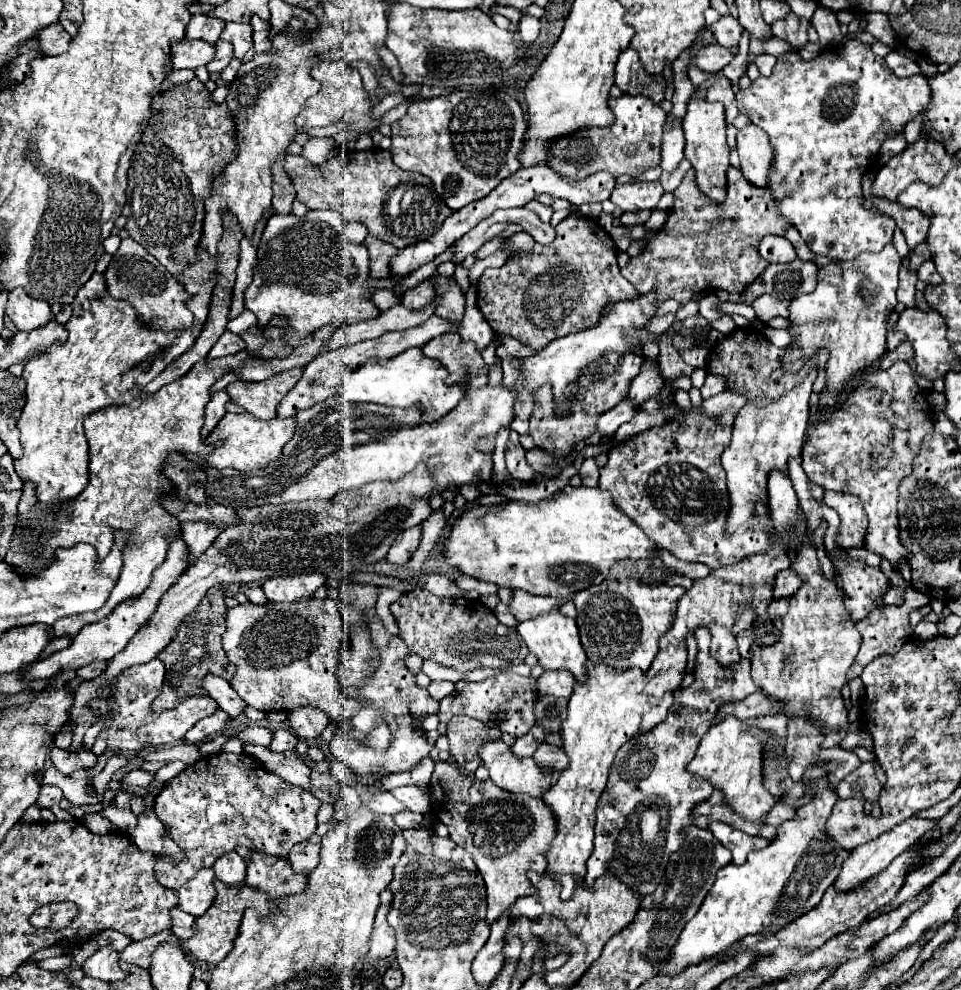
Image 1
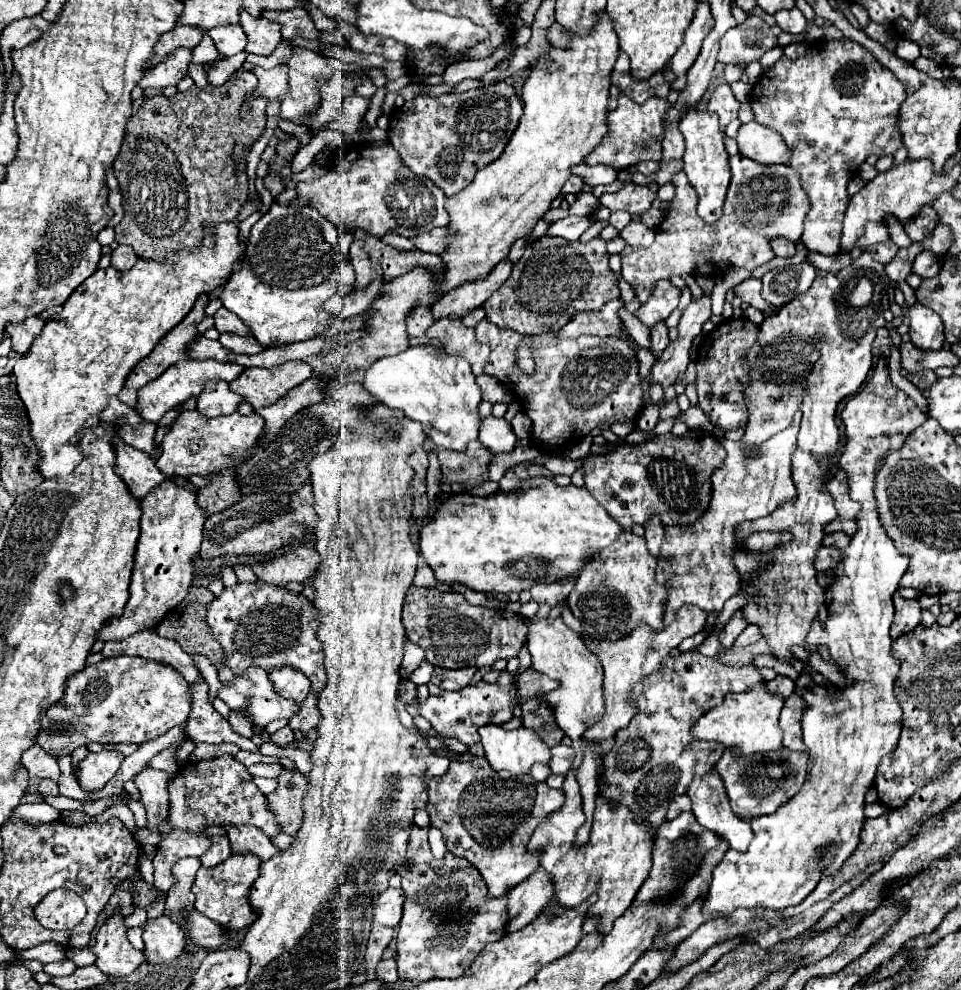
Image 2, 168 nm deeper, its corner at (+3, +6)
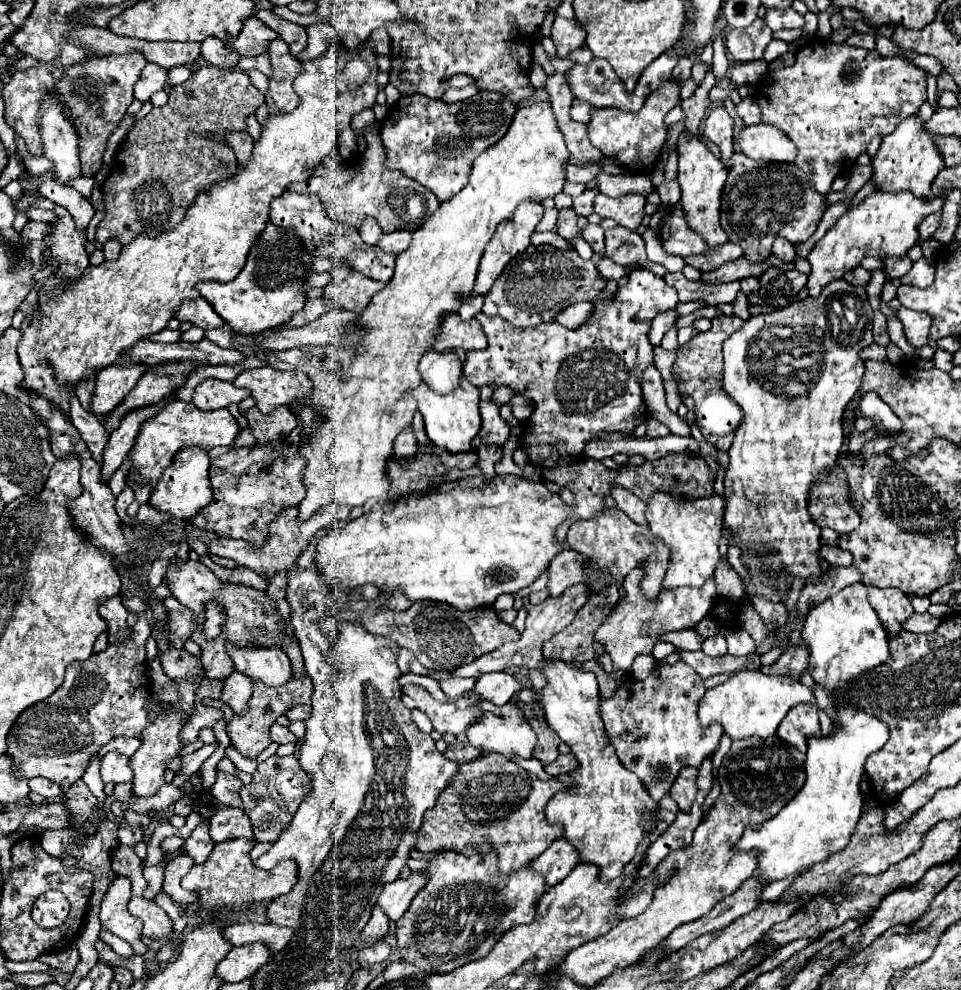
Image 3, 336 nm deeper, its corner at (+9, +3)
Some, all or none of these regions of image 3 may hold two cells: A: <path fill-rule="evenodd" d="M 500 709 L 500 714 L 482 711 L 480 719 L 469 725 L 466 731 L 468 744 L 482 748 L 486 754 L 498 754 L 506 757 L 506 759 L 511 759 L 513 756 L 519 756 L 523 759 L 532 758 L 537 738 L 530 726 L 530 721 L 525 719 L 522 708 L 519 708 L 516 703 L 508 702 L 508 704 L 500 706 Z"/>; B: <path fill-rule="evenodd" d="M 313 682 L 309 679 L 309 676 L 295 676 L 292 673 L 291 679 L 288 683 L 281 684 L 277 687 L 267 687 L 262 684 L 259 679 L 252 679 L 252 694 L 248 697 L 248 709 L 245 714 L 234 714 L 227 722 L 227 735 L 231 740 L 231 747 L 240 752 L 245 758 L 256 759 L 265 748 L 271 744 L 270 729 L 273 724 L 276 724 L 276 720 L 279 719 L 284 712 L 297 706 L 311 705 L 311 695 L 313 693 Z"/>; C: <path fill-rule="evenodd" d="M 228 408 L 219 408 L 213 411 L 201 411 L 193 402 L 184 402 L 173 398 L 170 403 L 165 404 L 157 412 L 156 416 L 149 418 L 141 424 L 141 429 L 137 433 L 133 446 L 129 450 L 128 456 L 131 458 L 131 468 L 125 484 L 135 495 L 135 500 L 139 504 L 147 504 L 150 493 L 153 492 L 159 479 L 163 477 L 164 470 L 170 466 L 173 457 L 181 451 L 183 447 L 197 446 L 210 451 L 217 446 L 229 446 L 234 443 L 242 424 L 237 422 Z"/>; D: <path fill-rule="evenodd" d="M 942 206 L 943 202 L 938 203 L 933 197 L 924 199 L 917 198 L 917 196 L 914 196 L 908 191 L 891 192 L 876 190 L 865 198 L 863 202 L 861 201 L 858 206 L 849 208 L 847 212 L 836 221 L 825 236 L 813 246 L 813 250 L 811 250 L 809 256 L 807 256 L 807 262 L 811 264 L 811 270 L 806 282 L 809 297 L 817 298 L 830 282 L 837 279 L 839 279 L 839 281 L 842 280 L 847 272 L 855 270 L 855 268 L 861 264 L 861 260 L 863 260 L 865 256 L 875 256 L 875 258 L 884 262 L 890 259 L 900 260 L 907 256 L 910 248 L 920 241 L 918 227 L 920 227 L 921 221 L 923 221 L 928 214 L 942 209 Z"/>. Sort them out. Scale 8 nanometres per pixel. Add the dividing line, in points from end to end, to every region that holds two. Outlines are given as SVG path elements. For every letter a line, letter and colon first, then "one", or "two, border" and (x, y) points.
A: one
B: one
C: one
D: one

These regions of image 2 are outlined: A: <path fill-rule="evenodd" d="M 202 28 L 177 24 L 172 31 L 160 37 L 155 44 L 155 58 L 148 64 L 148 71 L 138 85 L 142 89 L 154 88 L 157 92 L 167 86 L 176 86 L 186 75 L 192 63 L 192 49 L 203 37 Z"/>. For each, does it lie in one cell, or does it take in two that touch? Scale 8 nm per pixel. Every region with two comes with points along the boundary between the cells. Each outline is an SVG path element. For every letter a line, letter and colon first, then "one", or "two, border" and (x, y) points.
A: two, border (191, 49), (187, 47), (175, 48), (162, 60), (148, 68)

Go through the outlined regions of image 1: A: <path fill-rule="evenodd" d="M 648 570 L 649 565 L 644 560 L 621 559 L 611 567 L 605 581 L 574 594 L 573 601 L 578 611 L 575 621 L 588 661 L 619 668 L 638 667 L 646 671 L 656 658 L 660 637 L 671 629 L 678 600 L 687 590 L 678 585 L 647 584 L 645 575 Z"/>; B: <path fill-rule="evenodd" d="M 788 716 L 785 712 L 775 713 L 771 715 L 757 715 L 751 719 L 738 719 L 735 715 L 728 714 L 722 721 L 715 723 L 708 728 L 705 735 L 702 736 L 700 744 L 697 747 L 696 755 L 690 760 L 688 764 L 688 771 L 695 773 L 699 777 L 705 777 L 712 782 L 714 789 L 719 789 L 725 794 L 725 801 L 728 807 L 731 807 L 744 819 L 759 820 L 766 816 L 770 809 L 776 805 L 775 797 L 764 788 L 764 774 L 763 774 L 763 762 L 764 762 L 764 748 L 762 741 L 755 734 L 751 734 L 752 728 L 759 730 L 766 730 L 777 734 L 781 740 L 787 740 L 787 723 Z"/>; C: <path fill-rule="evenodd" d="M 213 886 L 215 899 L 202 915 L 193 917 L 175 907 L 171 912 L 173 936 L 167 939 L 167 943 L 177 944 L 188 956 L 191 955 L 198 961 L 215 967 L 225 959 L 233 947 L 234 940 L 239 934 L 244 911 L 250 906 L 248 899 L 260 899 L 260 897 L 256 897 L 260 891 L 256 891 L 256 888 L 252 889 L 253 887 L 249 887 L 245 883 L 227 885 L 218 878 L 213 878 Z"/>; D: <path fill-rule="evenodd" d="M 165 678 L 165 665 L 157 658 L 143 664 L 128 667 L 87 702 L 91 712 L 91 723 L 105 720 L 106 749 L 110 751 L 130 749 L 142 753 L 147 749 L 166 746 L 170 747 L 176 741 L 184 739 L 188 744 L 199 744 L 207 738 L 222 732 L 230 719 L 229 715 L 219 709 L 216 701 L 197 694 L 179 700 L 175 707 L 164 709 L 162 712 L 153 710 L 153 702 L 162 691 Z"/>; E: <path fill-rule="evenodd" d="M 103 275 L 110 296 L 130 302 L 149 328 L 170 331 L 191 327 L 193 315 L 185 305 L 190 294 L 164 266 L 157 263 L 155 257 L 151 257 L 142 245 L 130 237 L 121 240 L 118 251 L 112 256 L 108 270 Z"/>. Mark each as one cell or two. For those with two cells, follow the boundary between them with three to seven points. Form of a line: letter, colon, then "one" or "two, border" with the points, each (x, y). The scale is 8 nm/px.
A: one
B: one
C: two, border (196, 917), (194, 921), (196, 932), (194, 934), (187, 939), (173, 936)
D: two, border (218, 707), (208, 716), (198, 720), (183, 737)
E: one

